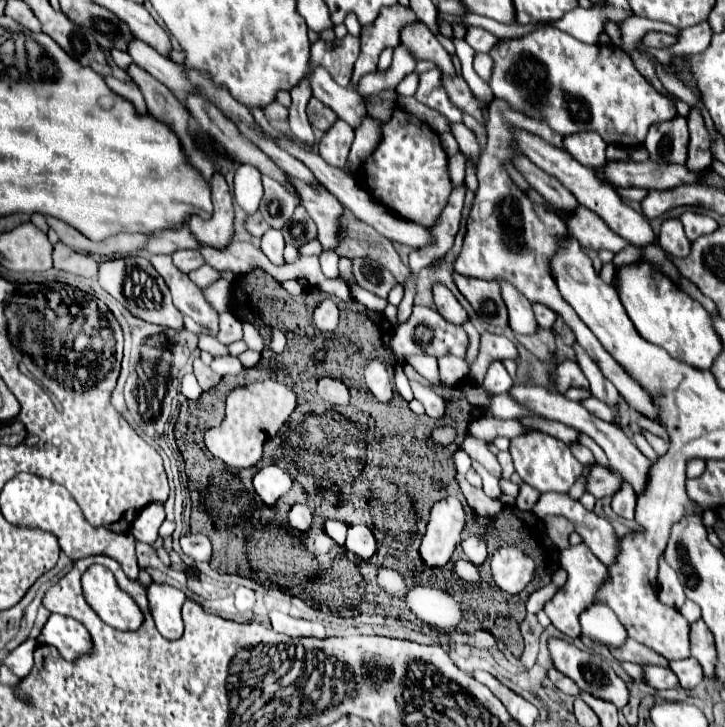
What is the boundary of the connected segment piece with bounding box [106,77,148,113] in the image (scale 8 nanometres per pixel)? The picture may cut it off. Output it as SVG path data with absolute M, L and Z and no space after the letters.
M106 77L106 85L108 85L116 95L128 99L128 101L138 109L138 113L148 113L146 103L144 103L144 97L142 97L140 89L138 89L134 83L124 83L124 81L118 81L118 79L114 79L114 77Z

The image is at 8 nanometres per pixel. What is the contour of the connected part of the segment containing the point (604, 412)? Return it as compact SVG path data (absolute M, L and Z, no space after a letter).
M594 397L582 399L580 403L582 403L582 405L584 405L592 415L596 415L596 417L600 417L600 419L604 419L604 421L612 421L612 419L614 419L614 409L608 407L606 403L594 399Z

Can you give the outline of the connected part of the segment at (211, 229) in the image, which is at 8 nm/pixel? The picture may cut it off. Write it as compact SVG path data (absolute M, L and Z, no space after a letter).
M214 173L210 181L212 189L212 203L214 203L214 213L210 219L202 219L198 215L190 217L188 225L194 237L200 241L200 245L212 245L212 247L226 247L234 227L234 209L232 209L232 195L228 189L228 183L222 173Z

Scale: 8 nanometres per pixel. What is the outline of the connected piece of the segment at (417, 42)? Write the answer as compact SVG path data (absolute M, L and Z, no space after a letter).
M422 21L412 23L410 27L406 25L402 29L400 45L404 45L416 61L428 59L428 61L433 61L446 75L455 75L451 56Z

